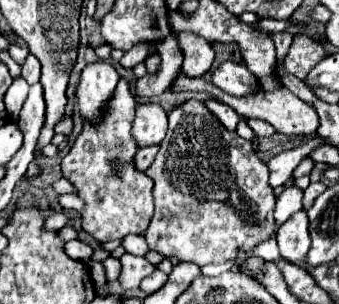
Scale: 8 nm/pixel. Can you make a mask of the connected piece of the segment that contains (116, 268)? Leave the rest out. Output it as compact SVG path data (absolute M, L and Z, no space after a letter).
M109 257L107 261L103 261L103 265L105 265L105 271L107 271L107 281L117 281L119 271L121 271L121 263L119 263L119 259Z

